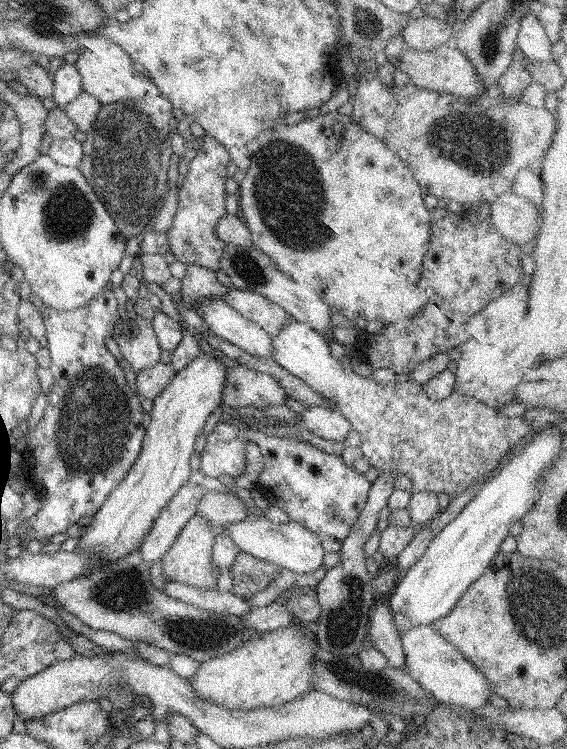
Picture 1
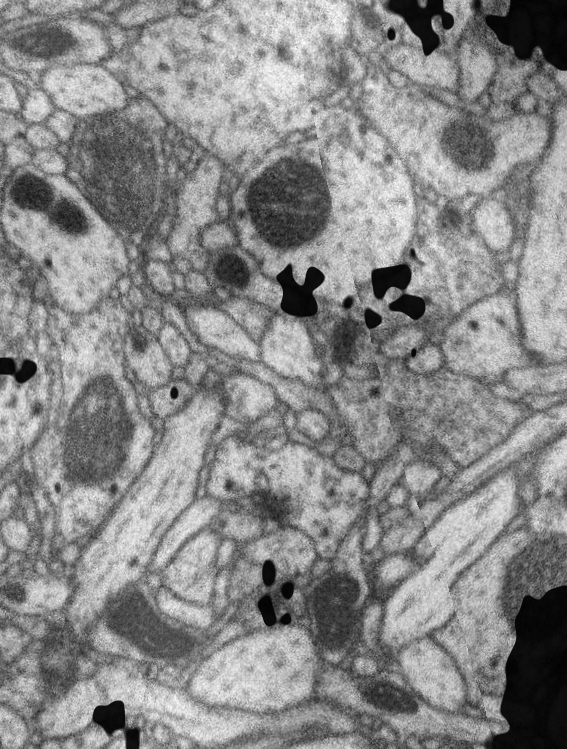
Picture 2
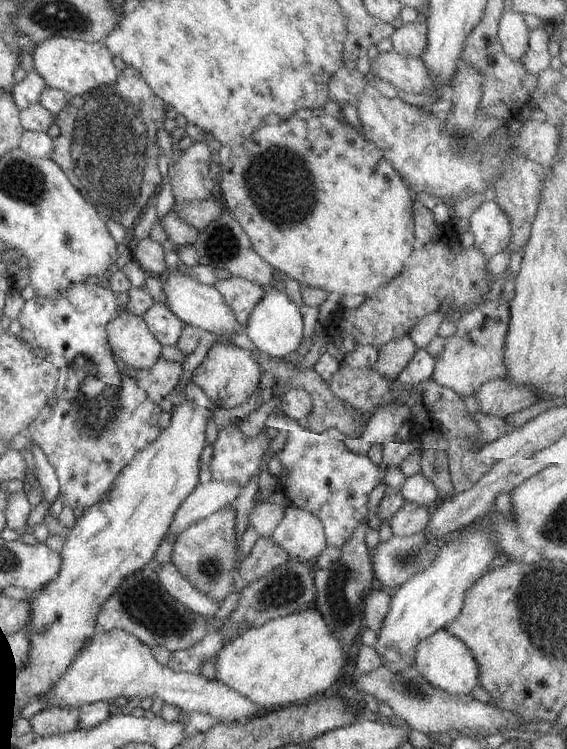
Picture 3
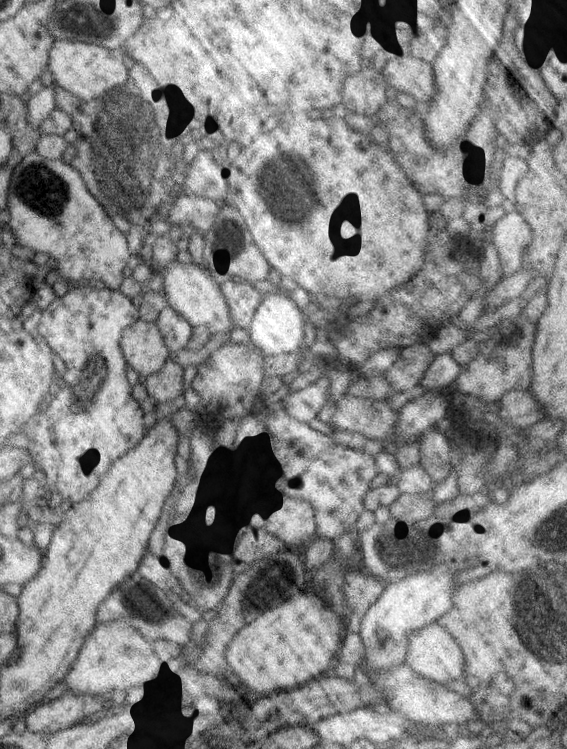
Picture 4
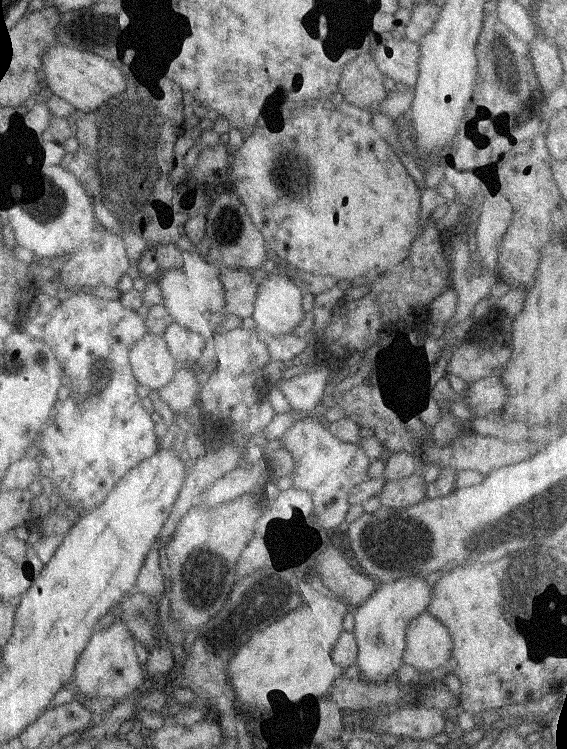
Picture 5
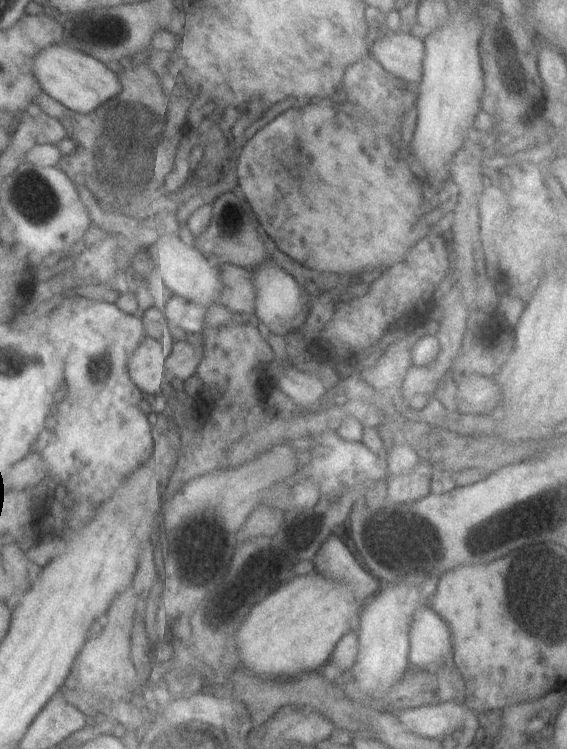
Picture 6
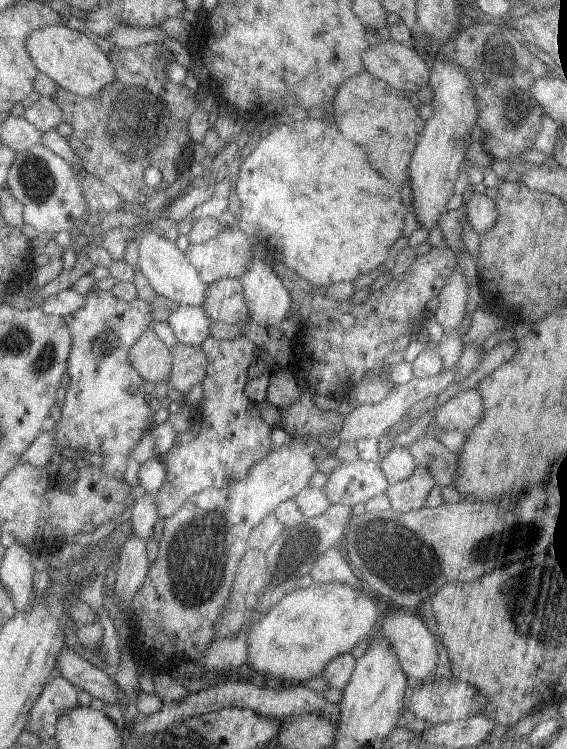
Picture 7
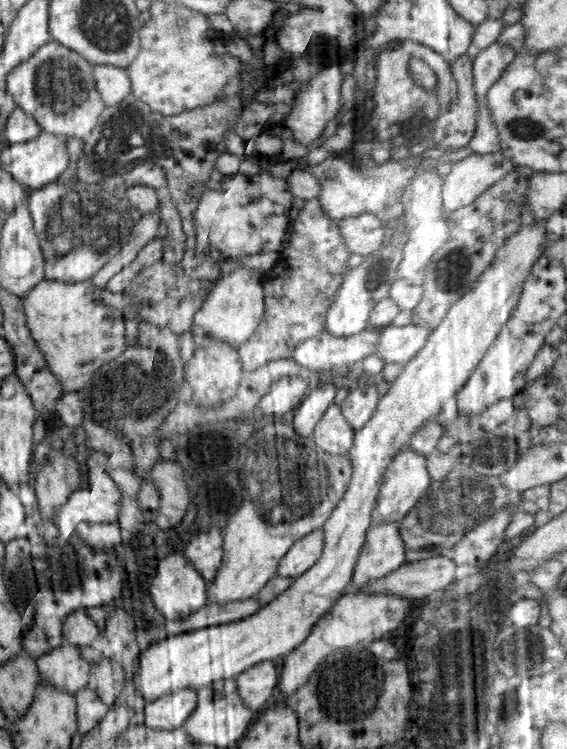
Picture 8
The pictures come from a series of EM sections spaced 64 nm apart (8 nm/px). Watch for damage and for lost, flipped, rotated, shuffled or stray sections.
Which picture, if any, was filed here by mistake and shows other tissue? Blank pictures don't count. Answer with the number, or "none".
8

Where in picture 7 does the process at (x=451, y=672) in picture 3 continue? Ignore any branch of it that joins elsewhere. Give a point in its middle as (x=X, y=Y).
(x=416, y=649)

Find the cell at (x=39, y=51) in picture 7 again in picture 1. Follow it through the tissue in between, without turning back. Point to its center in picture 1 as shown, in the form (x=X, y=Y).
(x=107, y=72)

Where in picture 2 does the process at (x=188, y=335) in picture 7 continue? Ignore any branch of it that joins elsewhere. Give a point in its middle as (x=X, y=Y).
(x=174, y=344)

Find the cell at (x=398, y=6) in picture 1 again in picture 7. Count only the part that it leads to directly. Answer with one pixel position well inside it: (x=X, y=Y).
(x=365, y=5)

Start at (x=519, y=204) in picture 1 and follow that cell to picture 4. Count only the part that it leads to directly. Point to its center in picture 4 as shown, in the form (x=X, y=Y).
(x=511, y=236)

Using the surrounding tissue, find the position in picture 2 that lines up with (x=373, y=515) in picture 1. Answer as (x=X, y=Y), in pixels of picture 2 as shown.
(x=368, y=517)

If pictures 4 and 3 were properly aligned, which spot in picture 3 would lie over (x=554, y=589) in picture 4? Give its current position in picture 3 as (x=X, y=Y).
(x=557, y=587)

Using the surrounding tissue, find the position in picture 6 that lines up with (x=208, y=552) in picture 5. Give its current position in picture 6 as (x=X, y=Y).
(x=206, y=525)

